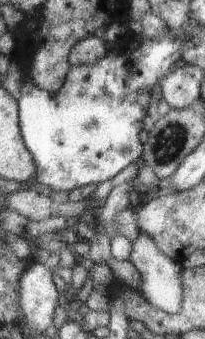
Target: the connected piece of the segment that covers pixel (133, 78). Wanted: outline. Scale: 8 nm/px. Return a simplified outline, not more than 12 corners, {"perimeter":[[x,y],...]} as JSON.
{"perimeter":[[129,34],[54,93],[24,76],[19,128],[53,191],[142,156],[151,90],[187,38]]}

